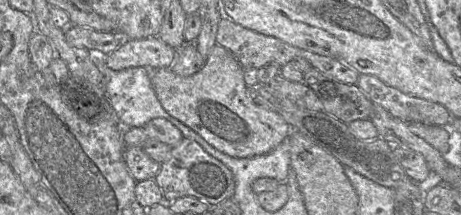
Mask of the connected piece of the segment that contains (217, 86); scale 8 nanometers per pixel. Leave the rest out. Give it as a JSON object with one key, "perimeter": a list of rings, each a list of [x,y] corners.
{"perimeter":[[[216,44],[209,52],[204,66],[195,74],[183,77],[170,68],[149,69],[151,83],[165,110],[198,133],[220,152],[236,158],[264,155],[278,147],[290,134],[290,125],[276,112],[255,104],[247,94],[245,69],[226,48]]]}

